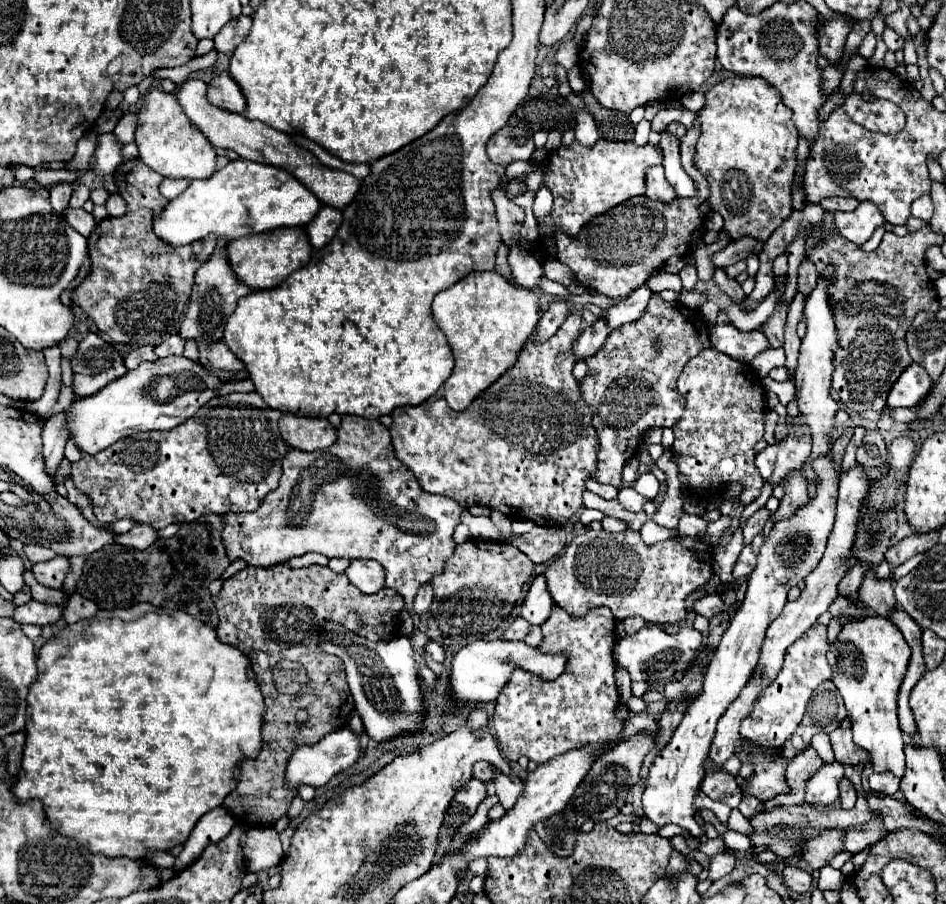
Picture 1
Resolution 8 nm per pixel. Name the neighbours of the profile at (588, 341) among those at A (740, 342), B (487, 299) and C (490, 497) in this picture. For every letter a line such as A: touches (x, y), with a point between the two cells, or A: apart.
A: apart
B: apart
C: touches (574, 344)

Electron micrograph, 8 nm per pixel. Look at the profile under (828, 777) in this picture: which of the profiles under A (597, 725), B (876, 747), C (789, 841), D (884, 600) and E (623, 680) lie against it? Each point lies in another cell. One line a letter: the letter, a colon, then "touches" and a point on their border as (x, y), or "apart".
A: apart
B: apart
C: touches (818, 805)
D: apart
E: apart

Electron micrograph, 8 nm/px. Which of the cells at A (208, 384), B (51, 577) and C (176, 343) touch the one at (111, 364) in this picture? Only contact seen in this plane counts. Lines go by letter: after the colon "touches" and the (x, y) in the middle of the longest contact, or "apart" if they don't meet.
A: touches (102, 388)
B: apart
C: apart

